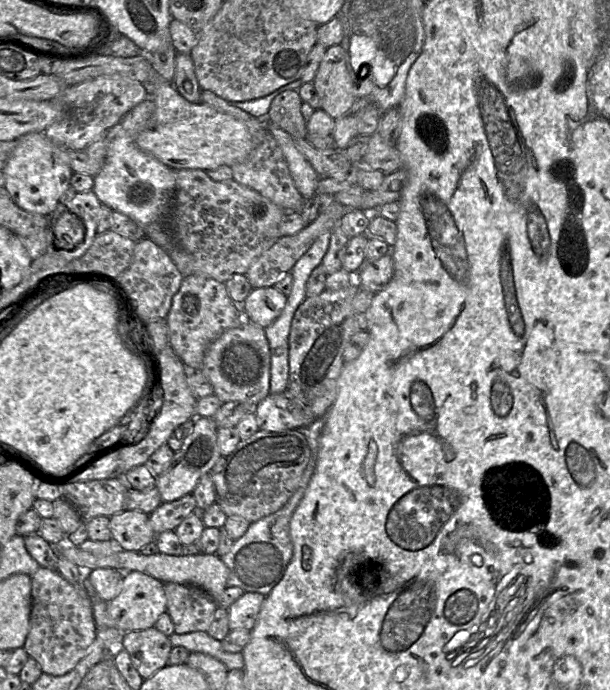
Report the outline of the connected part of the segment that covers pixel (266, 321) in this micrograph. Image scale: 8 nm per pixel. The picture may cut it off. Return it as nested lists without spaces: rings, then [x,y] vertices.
[[[272,287],[253,288],[244,300],[245,318],[264,329],[282,313],[287,296]]]

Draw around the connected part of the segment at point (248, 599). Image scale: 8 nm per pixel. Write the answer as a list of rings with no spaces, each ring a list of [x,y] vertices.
[[[245,592],[228,609],[230,630],[252,630],[265,597],[257,592]]]

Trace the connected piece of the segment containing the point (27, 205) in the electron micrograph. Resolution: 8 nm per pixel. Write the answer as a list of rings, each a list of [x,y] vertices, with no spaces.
[[[29,133],[16,141],[17,144],[2,170],[5,189],[22,210],[48,216],[56,209],[61,196],[70,187],[73,171],[68,164],[68,150],[54,145],[45,133]]]

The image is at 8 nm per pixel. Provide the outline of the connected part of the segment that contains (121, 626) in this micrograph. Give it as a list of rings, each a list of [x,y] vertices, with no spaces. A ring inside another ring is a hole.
[[[138,571],[124,573],[122,589],[110,602],[107,610],[111,623],[121,632],[132,632],[154,627],[159,617],[166,612],[167,598],[164,585],[151,575]]]

